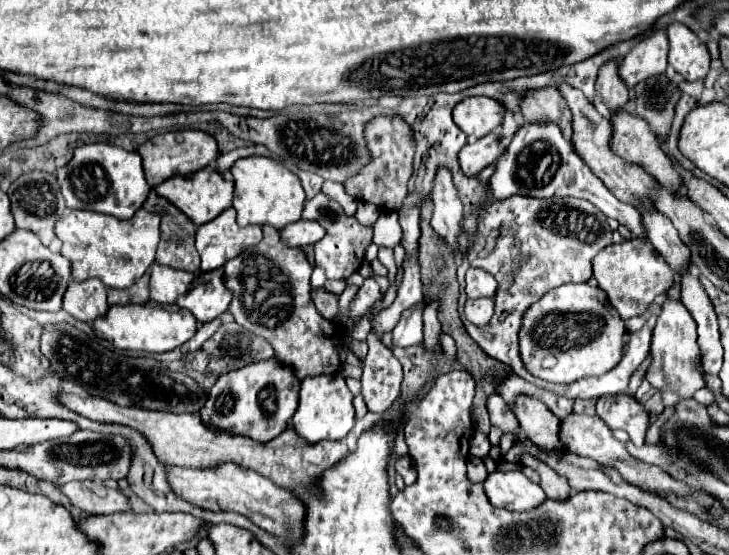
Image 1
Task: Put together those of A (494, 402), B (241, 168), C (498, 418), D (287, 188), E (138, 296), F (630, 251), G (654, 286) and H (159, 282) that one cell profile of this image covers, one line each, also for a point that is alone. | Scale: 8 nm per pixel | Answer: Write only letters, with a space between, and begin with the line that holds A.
A C
B D
E
F G
H

